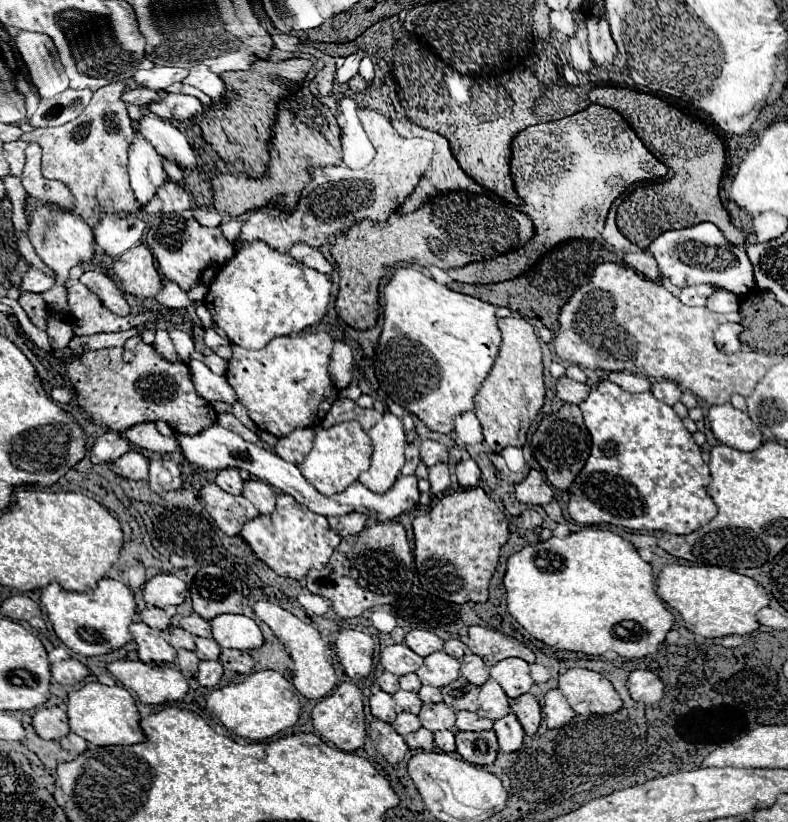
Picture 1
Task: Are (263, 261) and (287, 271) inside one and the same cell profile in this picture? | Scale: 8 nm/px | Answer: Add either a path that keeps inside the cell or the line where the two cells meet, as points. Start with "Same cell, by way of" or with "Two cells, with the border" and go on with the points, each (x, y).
Same cell, by way of (275, 266)

